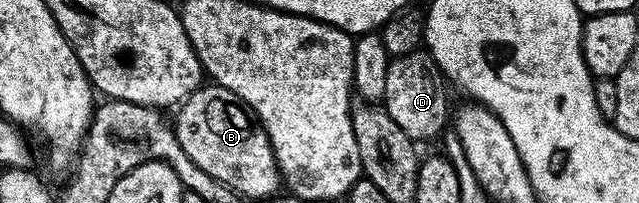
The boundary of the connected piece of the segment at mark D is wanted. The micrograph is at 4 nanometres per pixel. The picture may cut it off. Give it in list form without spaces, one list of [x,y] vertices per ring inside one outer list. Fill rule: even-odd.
[[[423,48],[410,51],[410,55],[393,57],[386,67],[386,91],[382,108],[410,135],[417,143],[428,141],[436,137],[444,129],[444,124],[449,124],[450,109],[448,113],[448,89],[444,72],[432,58],[431,53]]]

